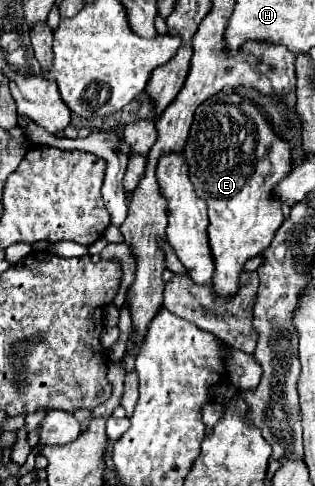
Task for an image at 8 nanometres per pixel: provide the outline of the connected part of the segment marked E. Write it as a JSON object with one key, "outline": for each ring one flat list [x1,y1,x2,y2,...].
{"outline":[[219,91,217,95,209,97,197,107,183,155,189,165,189,179,197,195,207,202,209,218,207,232,211,253,215,259,213,289,221,297,235,295,243,263,255,255,261,255,265,247,269,247,275,231,283,223,281,201,275,195,275,187,293,171,291,147,279,133,273,131,271,123,263,117,263,113,257,109,253,101,243,99,239,93]]}

